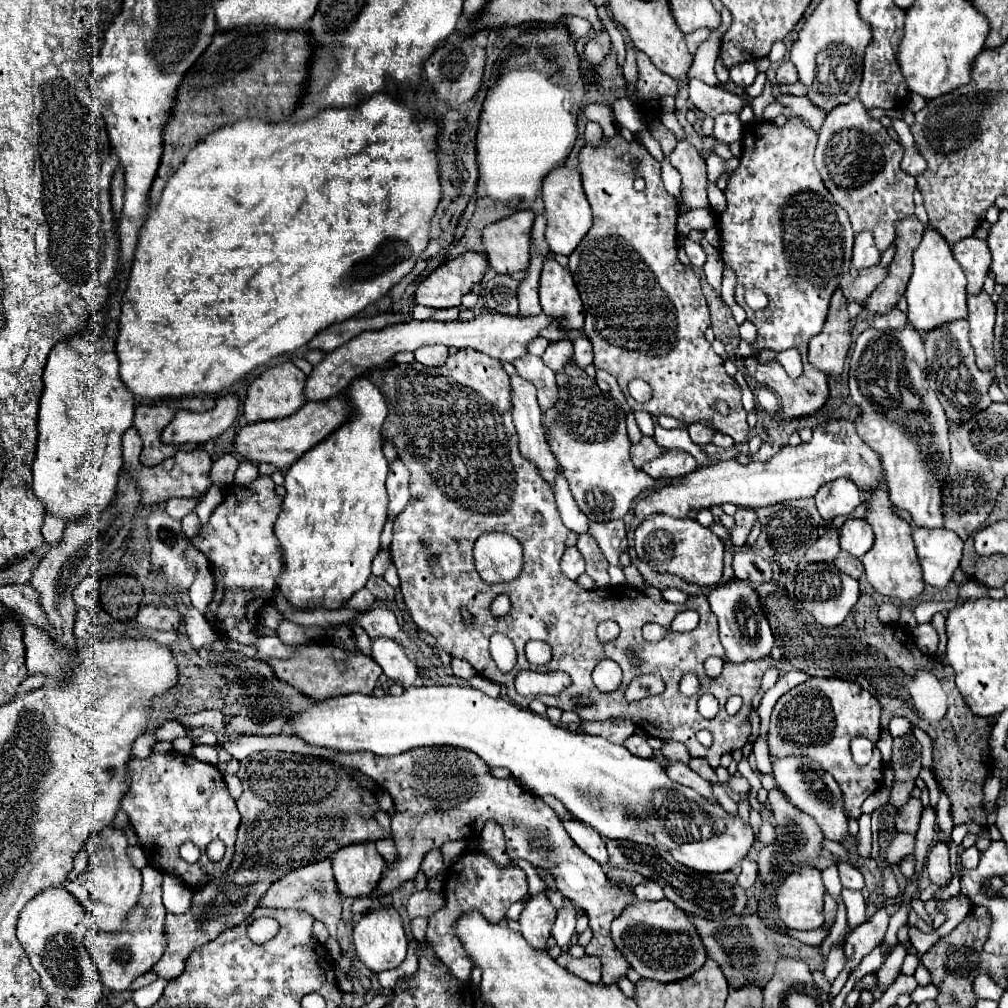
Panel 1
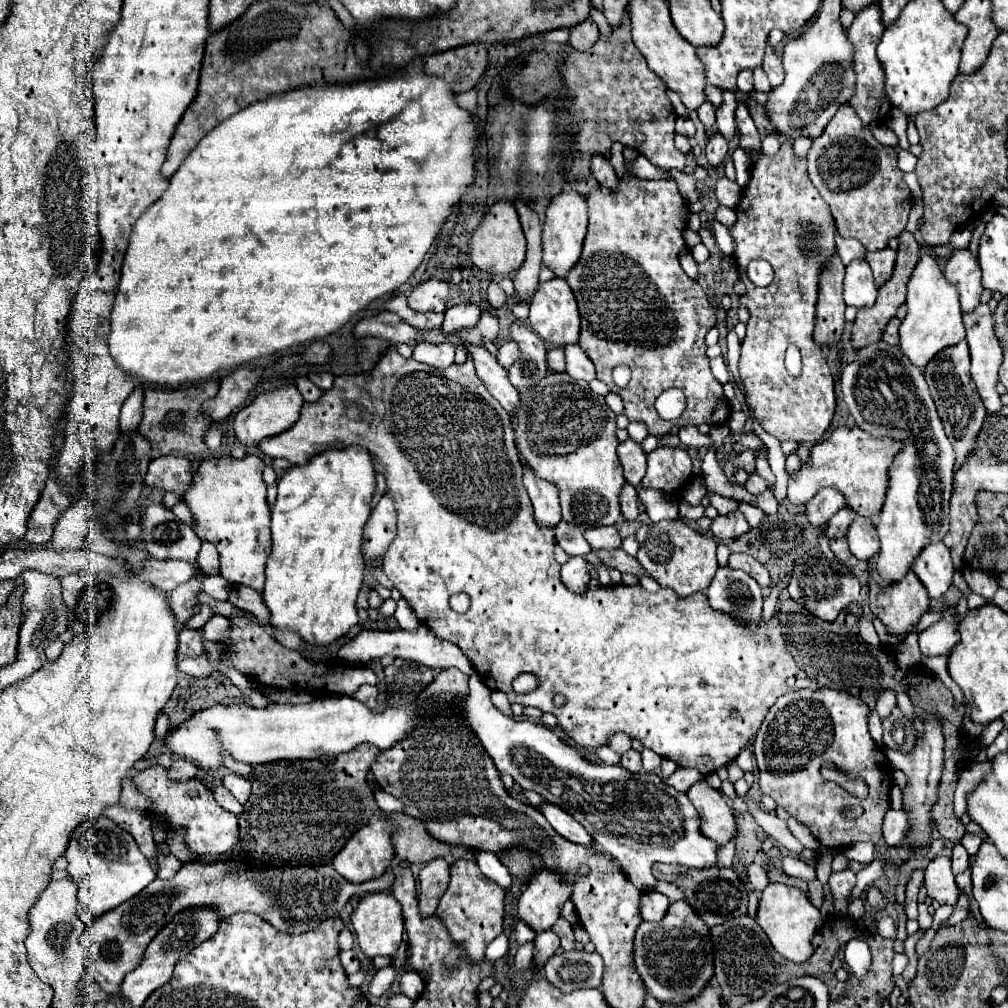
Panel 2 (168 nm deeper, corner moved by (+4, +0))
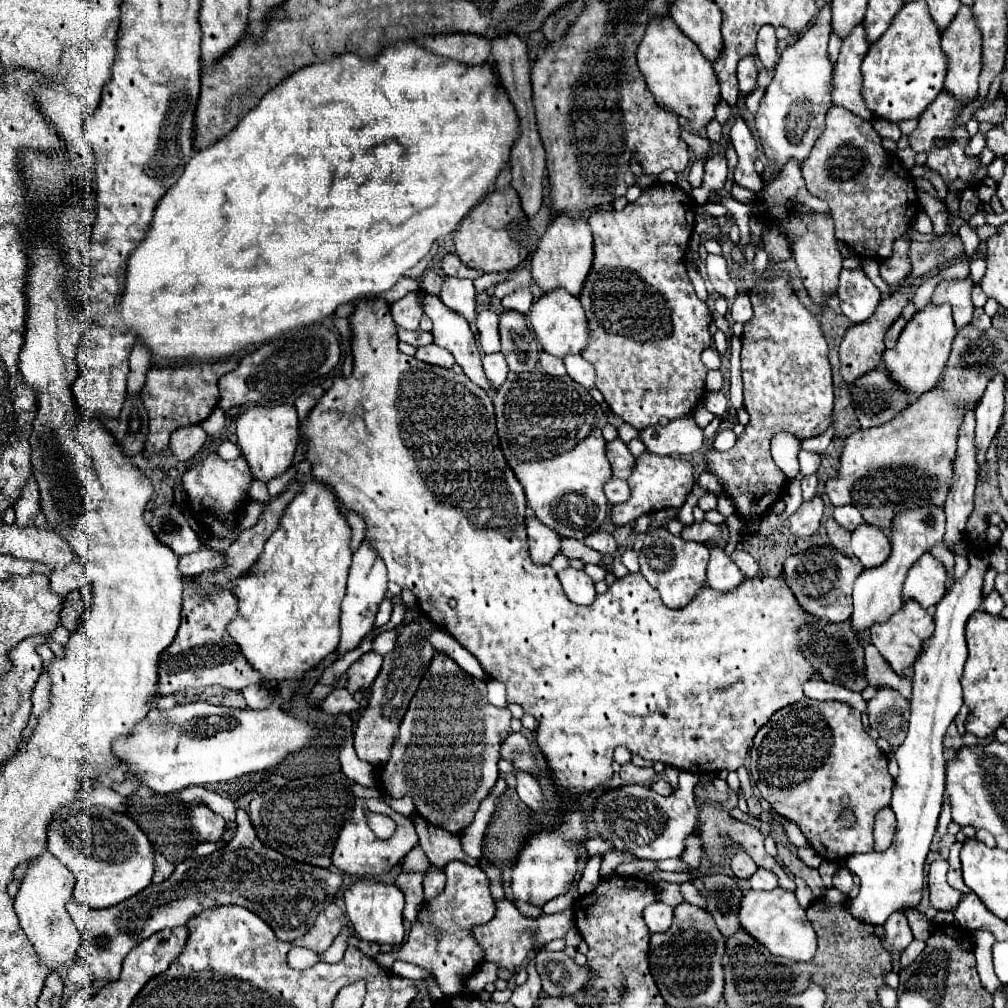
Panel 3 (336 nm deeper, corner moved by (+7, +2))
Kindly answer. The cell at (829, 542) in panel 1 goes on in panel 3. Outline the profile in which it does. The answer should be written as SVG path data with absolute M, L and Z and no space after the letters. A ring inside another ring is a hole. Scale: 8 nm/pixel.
M844 505L844 507L834 509L834 519L836 519L844 529L848 529L848 531L854 531L858 525L864 523L862 513L860 513L856 507L852 507L852 505Z

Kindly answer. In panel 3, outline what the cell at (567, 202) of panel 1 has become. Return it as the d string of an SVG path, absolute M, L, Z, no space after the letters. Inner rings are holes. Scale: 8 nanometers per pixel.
M566 215L556 217L546 229L536 253L532 255L532 279L542 289L550 293L554 289L566 289L570 295L578 297L582 293L582 283L590 273L594 261L594 239L586 219L566 219Z

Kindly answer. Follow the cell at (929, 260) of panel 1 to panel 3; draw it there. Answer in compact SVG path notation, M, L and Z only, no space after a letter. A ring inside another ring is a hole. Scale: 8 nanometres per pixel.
M934 303L926 305L926 309L916 313L910 319L910 323L904 327L896 347L884 351L882 361L884 361L886 371L890 371L890 379L894 379L898 385L902 385L912 399L934 389L946 367L946 361L950 355L950 345L952 345L956 333L958 333L958 329L954 325L950 305L934 305Z

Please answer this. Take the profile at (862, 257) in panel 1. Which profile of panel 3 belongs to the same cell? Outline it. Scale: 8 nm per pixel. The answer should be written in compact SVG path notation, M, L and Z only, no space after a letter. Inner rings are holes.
M844 269L840 273L838 297L842 313L852 323L864 323L866 319L870 319L882 299L878 287L864 275L862 269Z

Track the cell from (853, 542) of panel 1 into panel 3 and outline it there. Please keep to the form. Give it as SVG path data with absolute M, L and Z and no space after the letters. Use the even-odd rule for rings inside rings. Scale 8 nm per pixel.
M864 523L852 533L852 551L866 569L872 569L890 557L892 547L888 535L882 529Z

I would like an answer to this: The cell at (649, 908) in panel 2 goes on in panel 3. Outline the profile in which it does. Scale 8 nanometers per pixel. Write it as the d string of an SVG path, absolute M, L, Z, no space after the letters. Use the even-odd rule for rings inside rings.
M658 901L658 903L652 903L644 909L644 921L650 929L650 933L662 933L662 931L668 931L670 923L672 923L672 917L674 917L674 909L668 907L666 903Z

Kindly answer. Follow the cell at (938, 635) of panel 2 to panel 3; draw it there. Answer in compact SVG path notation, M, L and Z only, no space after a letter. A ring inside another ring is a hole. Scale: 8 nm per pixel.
M986 551L970 553L970 567L962 579L956 579L942 601L936 605L936 631L930 639L924 641L924 651L914 665L912 677L912 697L910 697L910 727L906 741L896 751L896 761L900 765L900 773L892 791L892 811L896 813L898 827L894 835L894 843L882 851L870 851L864 855L850 855L846 859L846 867L858 875L860 891L854 899L850 899L848 911L864 923L884 925L884 921L894 913L908 913L918 909L922 901L924 887L924 863L930 851L930 843L938 825L938 815L944 803L944 755L942 755L942 739L962 707L962 687L960 677L968 657L964 627L974 611L980 609L982 603L982 583L986 569L990 567L990 559Z

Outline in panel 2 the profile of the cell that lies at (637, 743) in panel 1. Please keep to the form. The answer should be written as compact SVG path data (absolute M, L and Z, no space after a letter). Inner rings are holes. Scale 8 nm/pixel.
M629 749L625 755L621 755L621 765L631 773L639 773L641 771L641 753L635 749Z

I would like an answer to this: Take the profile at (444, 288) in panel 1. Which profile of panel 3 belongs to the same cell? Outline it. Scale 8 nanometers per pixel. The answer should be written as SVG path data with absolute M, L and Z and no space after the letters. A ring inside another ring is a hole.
M410 293L402 299L398 299L396 303L392 303L392 319L398 327L402 327L406 331L418 329L418 323L424 315L420 297L422 297L422 293Z

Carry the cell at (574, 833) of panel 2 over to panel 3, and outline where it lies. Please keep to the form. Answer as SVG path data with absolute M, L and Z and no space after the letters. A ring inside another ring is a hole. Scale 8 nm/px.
M514 767L514 775L516 775L516 791L518 791L518 797L530 809L542 809L544 807L544 801L542 801L542 791L538 787L538 781L530 773L526 773L526 771L518 769L518 767Z

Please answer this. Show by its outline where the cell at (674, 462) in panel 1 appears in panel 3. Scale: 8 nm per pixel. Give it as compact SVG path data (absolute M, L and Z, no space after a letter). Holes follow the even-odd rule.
M646 451L636 459L634 471L628 479L630 499L614 505L610 511L610 519L616 527L624 527L634 523L640 515L648 515L670 507L678 509L684 505L688 493L692 491L692 485L694 485L694 477L692 477L692 465L688 461L674 461L672 457L660 457Z

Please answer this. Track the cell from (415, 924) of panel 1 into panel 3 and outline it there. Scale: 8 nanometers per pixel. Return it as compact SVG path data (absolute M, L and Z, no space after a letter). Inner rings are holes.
M442 869L428 871L424 875L424 901L430 901L432 897L436 897L444 889L444 883L446 883L446 875Z

